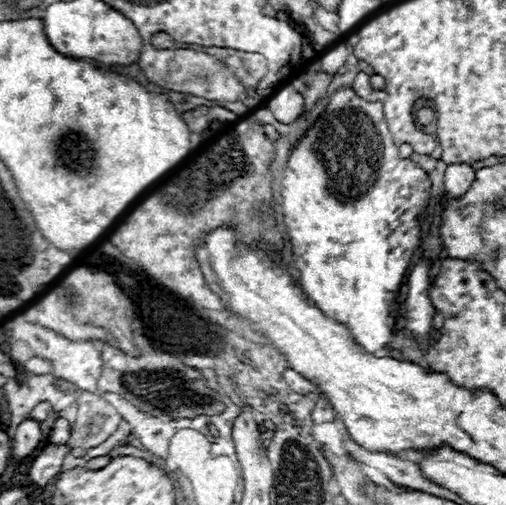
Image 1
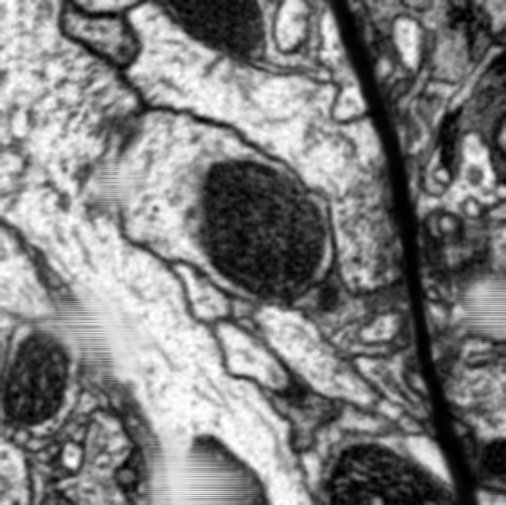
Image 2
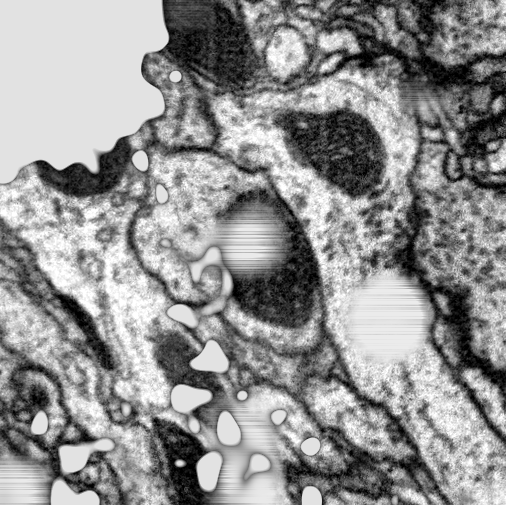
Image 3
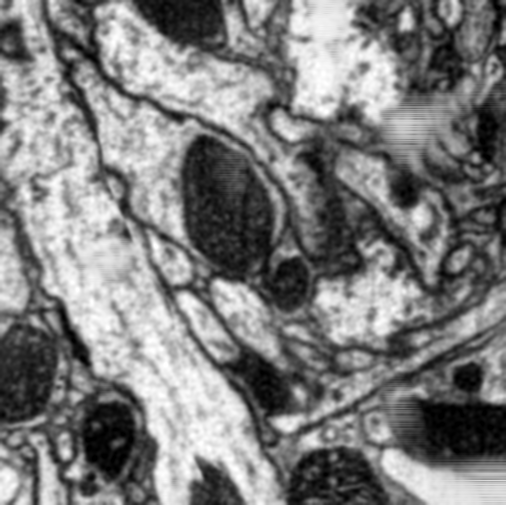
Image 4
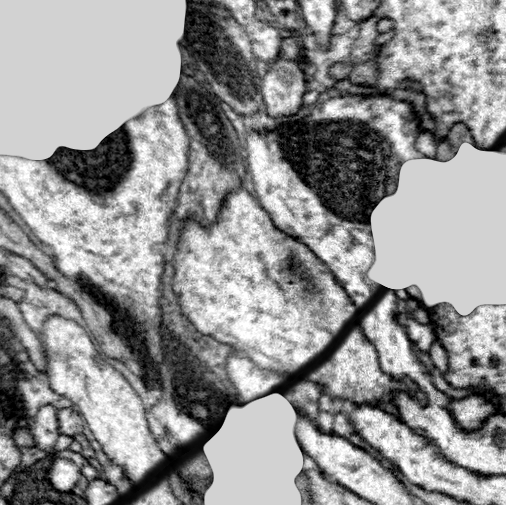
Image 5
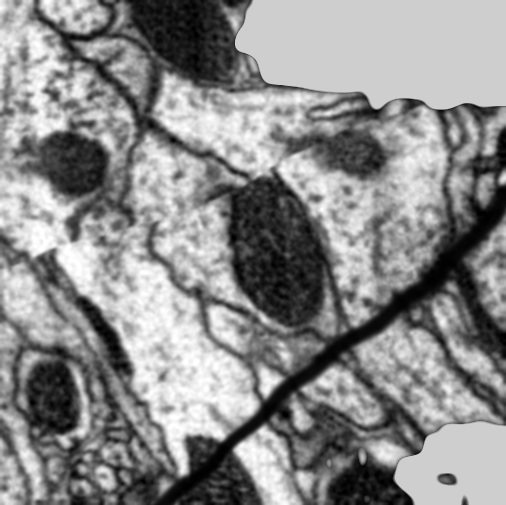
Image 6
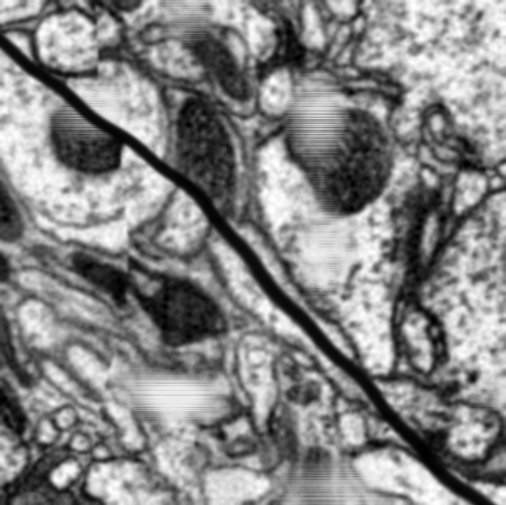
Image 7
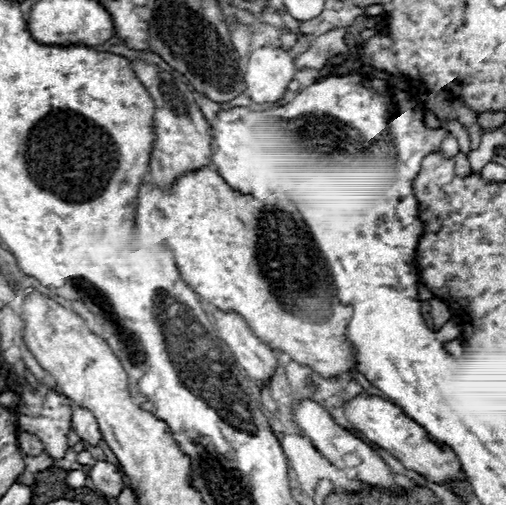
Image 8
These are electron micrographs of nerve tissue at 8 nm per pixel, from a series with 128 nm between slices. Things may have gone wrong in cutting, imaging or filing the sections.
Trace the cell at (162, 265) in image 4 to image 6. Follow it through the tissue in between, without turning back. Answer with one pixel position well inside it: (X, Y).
(233, 328)

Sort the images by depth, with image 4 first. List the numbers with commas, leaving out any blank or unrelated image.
4, 2, 6, 3, 8, 5, 7, 1

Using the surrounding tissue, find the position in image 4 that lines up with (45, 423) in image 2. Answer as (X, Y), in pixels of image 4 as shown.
(39, 422)

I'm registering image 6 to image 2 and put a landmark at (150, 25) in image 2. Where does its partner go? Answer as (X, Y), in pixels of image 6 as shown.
(118, 43)

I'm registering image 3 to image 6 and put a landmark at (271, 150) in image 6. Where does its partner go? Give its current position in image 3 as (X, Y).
(287, 141)

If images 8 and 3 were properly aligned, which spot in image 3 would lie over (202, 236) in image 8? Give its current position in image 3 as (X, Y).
(187, 243)

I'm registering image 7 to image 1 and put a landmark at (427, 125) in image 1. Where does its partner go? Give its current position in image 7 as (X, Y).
(436, 132)

